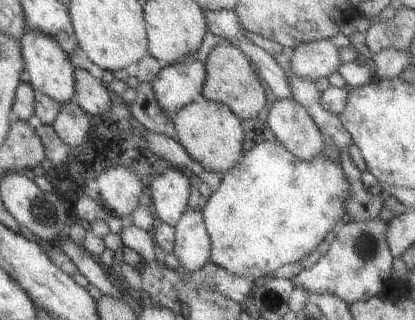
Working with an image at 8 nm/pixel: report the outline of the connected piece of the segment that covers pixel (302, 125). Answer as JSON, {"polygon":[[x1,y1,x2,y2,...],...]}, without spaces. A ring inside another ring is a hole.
{"polygon":[[291,96,269,102,266,126,272,139,297,159,305,161,323,148,322,133,307,110]]}

